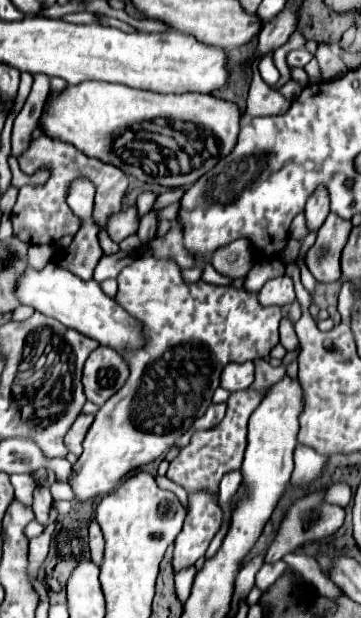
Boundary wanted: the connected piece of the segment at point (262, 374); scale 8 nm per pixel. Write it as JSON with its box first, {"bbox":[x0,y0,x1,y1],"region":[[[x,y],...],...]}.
{"bbox":[252,359,286,391],"region":[[[256,359],[254,361],[254,367],[256,367],[256,379],[252,383],[252,391],[266,391],[268,387],[272,387],[280,377],[286,375],[286,367],[280,365],[280,367],[272,367],[266,359]]]}

